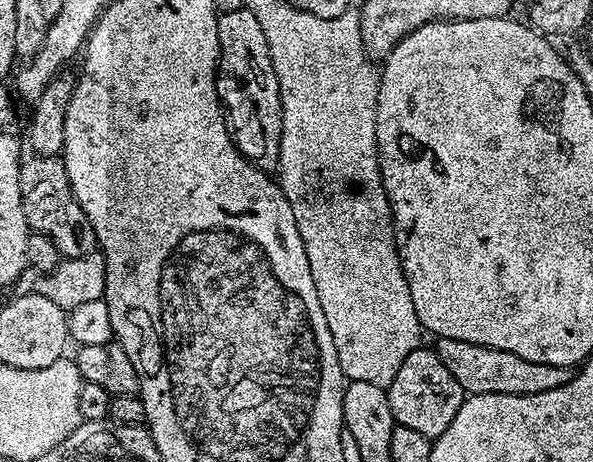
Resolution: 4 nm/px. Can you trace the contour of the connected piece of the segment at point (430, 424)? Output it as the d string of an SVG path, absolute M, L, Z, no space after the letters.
M418 345L411 353L407 353L407 361L399 365L399 373L388 385L389 404L394 424L398 427L415 429L415 433L423 433L429 439L437 439L451 425L455 413L459 413L459 405L467 397L465 390L451 377L451 372L439 361L436 350Z

